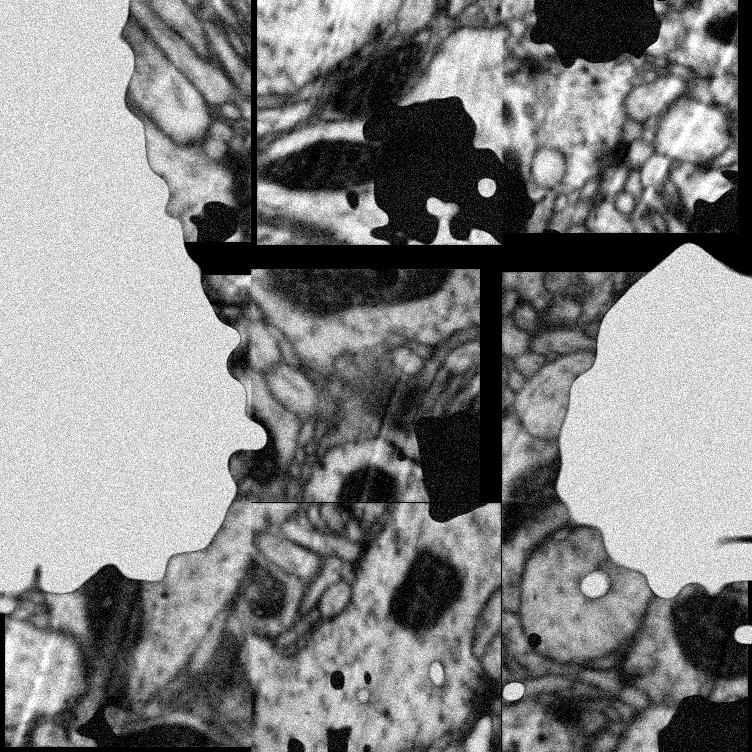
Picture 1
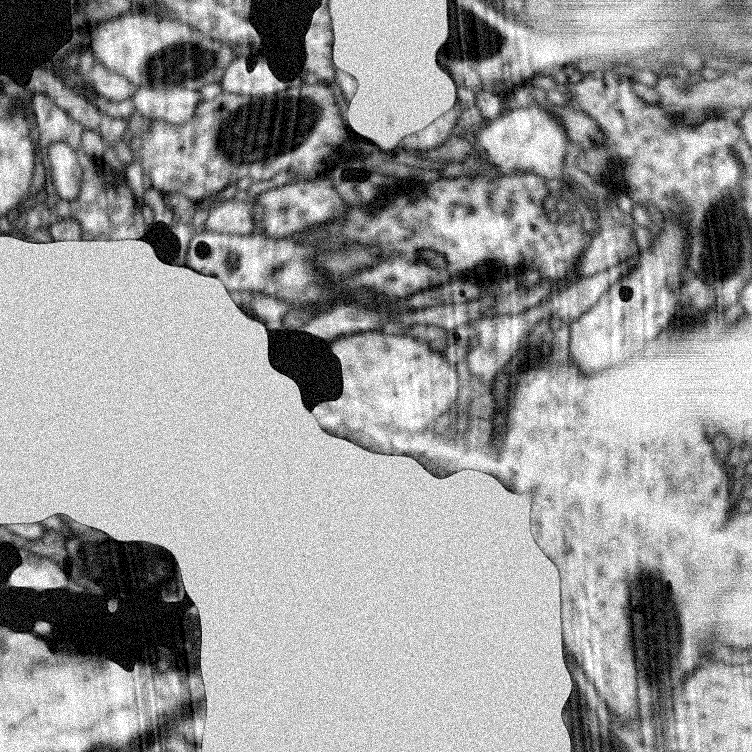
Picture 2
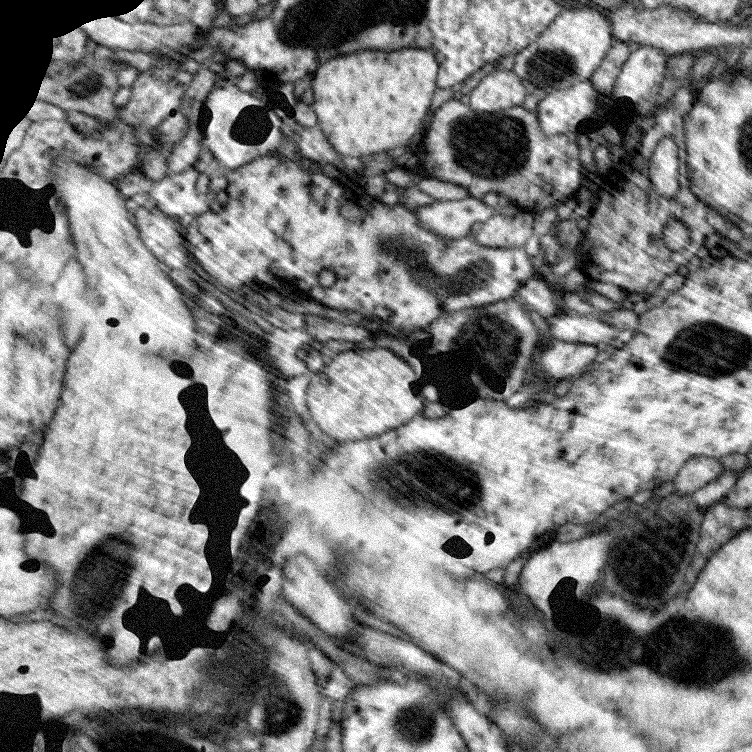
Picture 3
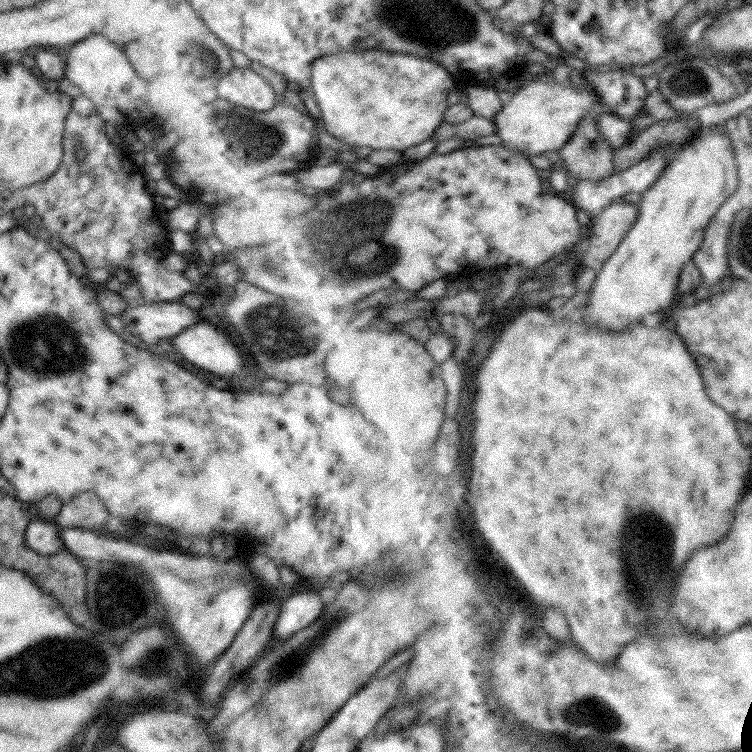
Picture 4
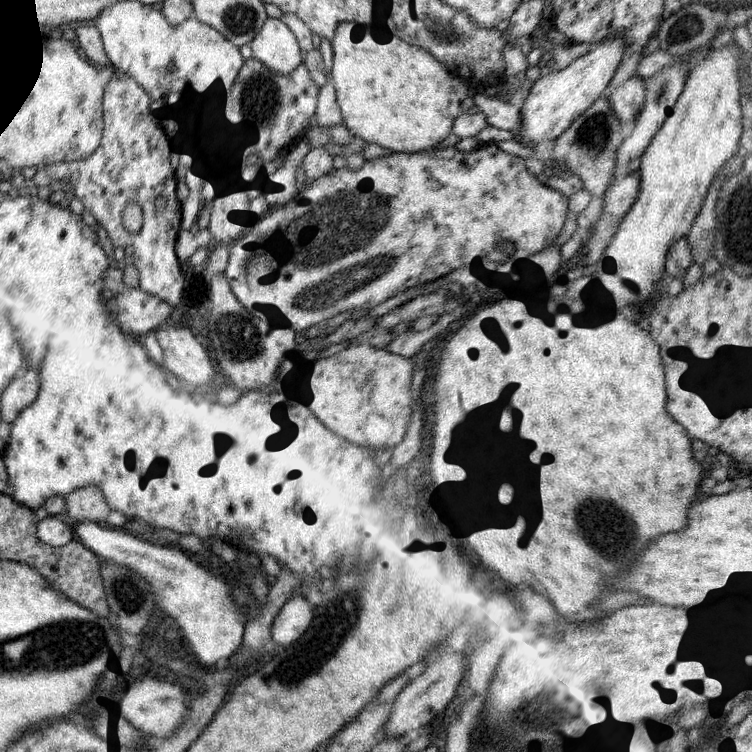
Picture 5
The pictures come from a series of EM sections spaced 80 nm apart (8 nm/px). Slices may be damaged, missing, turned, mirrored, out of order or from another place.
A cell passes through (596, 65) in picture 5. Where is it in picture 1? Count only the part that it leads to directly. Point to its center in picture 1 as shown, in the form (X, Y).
(693, 133)

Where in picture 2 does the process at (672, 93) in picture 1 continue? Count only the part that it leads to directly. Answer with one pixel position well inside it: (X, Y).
(581, 131)

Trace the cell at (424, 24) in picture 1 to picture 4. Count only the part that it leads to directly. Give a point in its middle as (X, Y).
(87, 511)

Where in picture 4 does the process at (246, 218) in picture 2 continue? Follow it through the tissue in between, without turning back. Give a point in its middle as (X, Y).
(244, 229)

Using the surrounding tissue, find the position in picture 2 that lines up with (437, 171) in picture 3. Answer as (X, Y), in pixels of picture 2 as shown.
(311, 158)

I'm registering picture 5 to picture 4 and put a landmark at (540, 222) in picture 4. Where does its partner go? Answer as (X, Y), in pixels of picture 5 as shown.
(539, 217)

